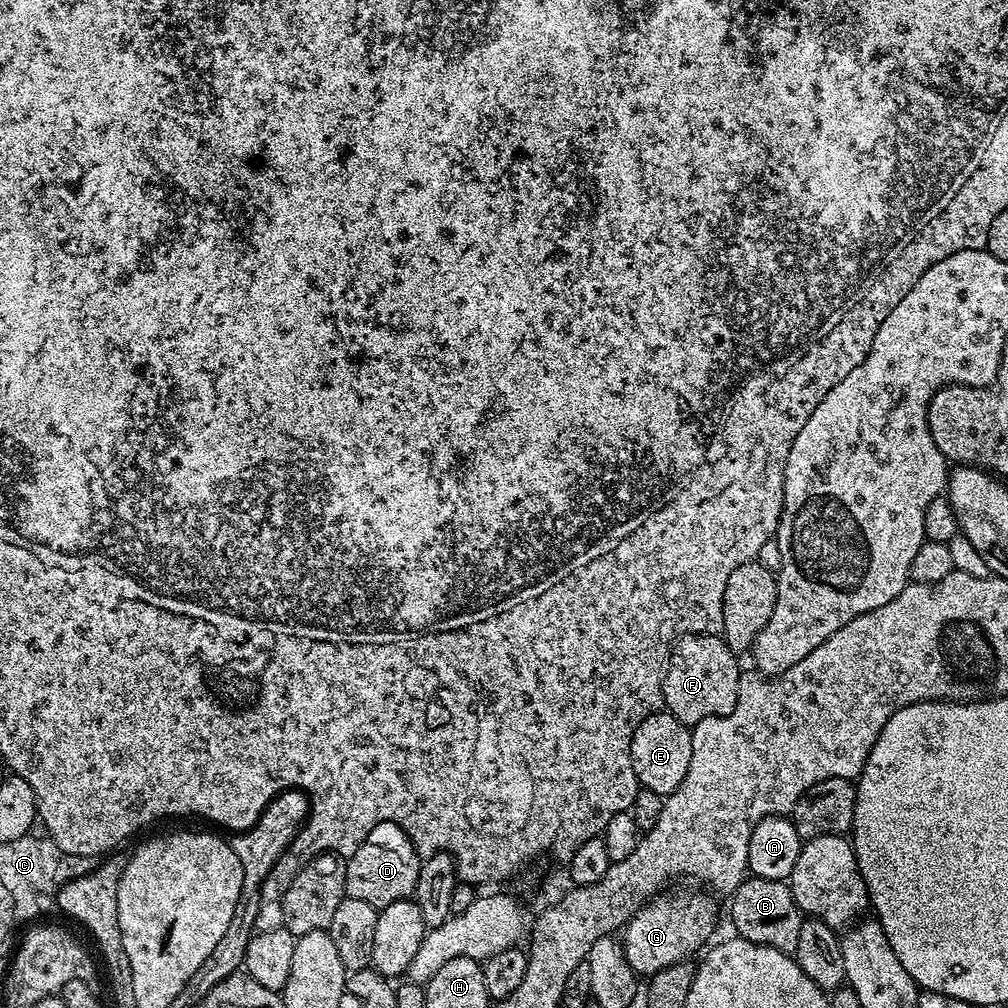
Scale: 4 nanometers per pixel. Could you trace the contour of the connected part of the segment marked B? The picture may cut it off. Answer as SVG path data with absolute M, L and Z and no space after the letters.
M752 876L737 886L736 891L731 893L730 900L732 900L732 924L736 927L735 935L739 939L770 946L779 952L795 953L798 946L798 930L802 930L802 922L805 917L802 915L800 907L794 902L791 883Z

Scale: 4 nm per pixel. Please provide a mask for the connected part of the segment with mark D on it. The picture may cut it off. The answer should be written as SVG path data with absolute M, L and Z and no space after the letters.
M382 822L370 830L366 839L357 846L356 853L347 857L344 868L345 893L362 902L370 902L370 906L377 910L409 899L415 893L421 863L421 857L416 855L416 847L408 833L397 824Z

